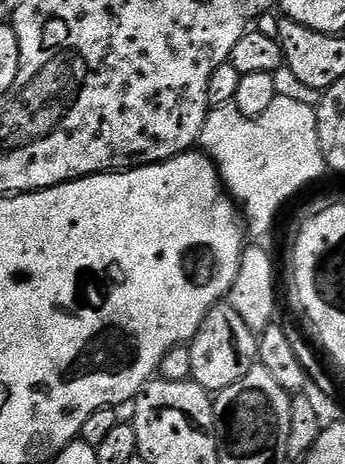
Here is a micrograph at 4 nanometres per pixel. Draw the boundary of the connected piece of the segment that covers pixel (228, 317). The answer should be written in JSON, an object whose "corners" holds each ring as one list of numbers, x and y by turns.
{"corners":[[222,300,207,312,203,324,193,341,188,343,191,352,191,378,198,382,204,390,216,392,223,388,231,388,251,368,258,365,257,356,258,335,247,324,243,324,243,316,235,312,235,308,230,306,228,301]]}

